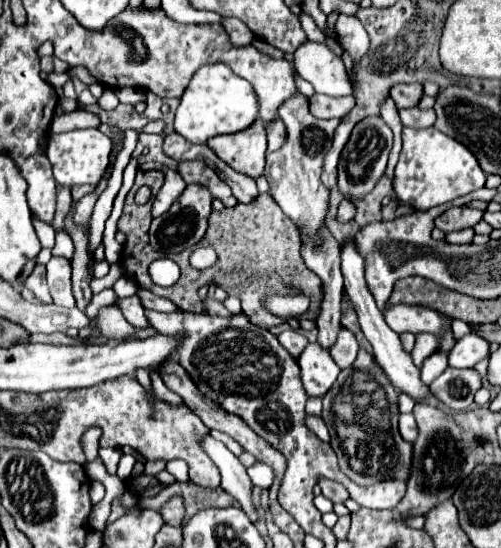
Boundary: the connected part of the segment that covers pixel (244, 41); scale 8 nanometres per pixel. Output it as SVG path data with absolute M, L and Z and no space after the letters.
M223 19L223 27L231 37L231 43L241 47L241 45L249 45L253 41L253 33L247 29L245 23L241 23L239 19Z

